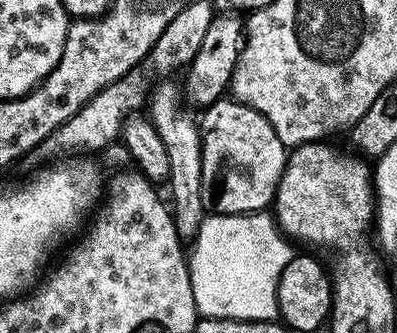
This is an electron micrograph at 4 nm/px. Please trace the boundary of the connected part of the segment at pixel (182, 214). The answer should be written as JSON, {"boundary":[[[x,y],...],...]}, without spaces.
{"boundary":[[[170,78],[163,84],[153,85],[148,96],[148,118],[154,124],[154,129],[160,134],[160,142],[168,149],[168,172],[170,178],[169,203],[172,205],[174,225],[179,237],[193,238],[200,230],[208,209],[202,197],[202,134],[200,124],[188,113],[182,112],[181,104],[184,104],[184,92],[170,81]]]}

